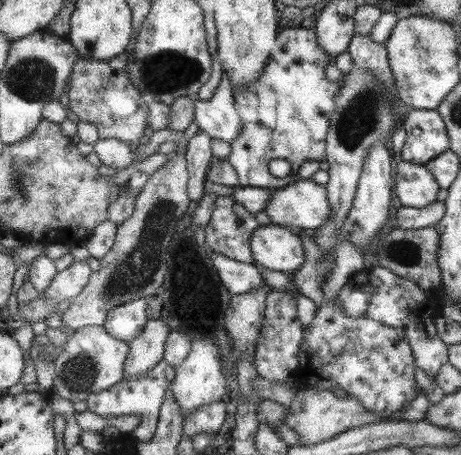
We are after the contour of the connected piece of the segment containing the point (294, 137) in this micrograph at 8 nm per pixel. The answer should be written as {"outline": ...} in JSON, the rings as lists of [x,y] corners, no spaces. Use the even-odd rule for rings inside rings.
{"outline":[[[302,26],[282,28],[278,32],[277,46],[274,55],[262,73],[247,86],[234,89],[236,109],[242,118],[243,132],[231,143],[232,153],[228,158],[236,168],[240,178],[240,186],[259,187],[262,189],[283,188],[297,182],[303,163],[307,161],[327,161],[329,133],[331,121],[337,111],[336,96],[345,84],[346,75],[330,81],[326,77],[326,67],[332,63],[333,57],[322,47],[317,38],[315,28],[305,29]],[[272,159],[284,159],[292,165],[290,174],[285,178],[274,177],[268,169]]]}

